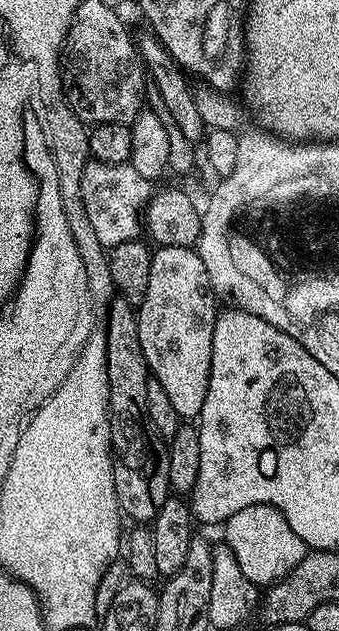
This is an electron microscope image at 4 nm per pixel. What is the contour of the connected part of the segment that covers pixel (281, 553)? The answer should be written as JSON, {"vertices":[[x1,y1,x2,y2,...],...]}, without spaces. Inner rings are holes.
{"vertices":[[252,504,248,508,240,508,236,516,224,523,226,538,224,545,232,550,236,564,240,564,240,572,248,576,259,588,269,588,275,582,289,578,290,574,304,560,308,547,292,528,288,528,288,520,274,506,268,504]]}

